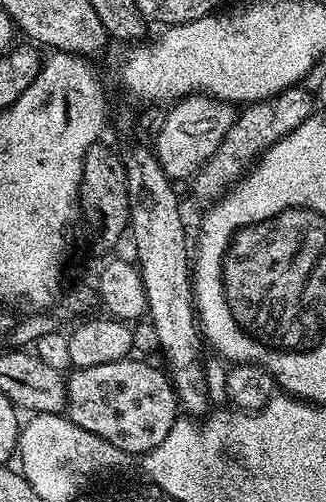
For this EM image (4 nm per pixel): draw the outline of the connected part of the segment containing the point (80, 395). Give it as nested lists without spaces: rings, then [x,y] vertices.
[[[136,357],[111,361],[107,365],[78,367],[68,376],[65,388],[67,418],[79,425],[79,429],[85,434],[94,435],[104,443],[115,445],[129,457],[144,457],[151,449],[155,449],[155,445],[159,445],[167,437],[167,433],[171,433],[171,425],[179,417],[177,393],[168,374],[162,368],[160,371]]]

